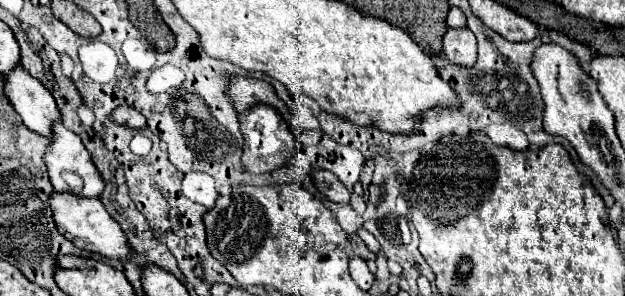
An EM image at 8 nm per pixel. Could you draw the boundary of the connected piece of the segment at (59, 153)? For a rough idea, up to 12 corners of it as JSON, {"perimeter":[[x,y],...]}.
{"perimeter":[[52,124],[52,186],[98,198],[104,182],[80,136]]}

